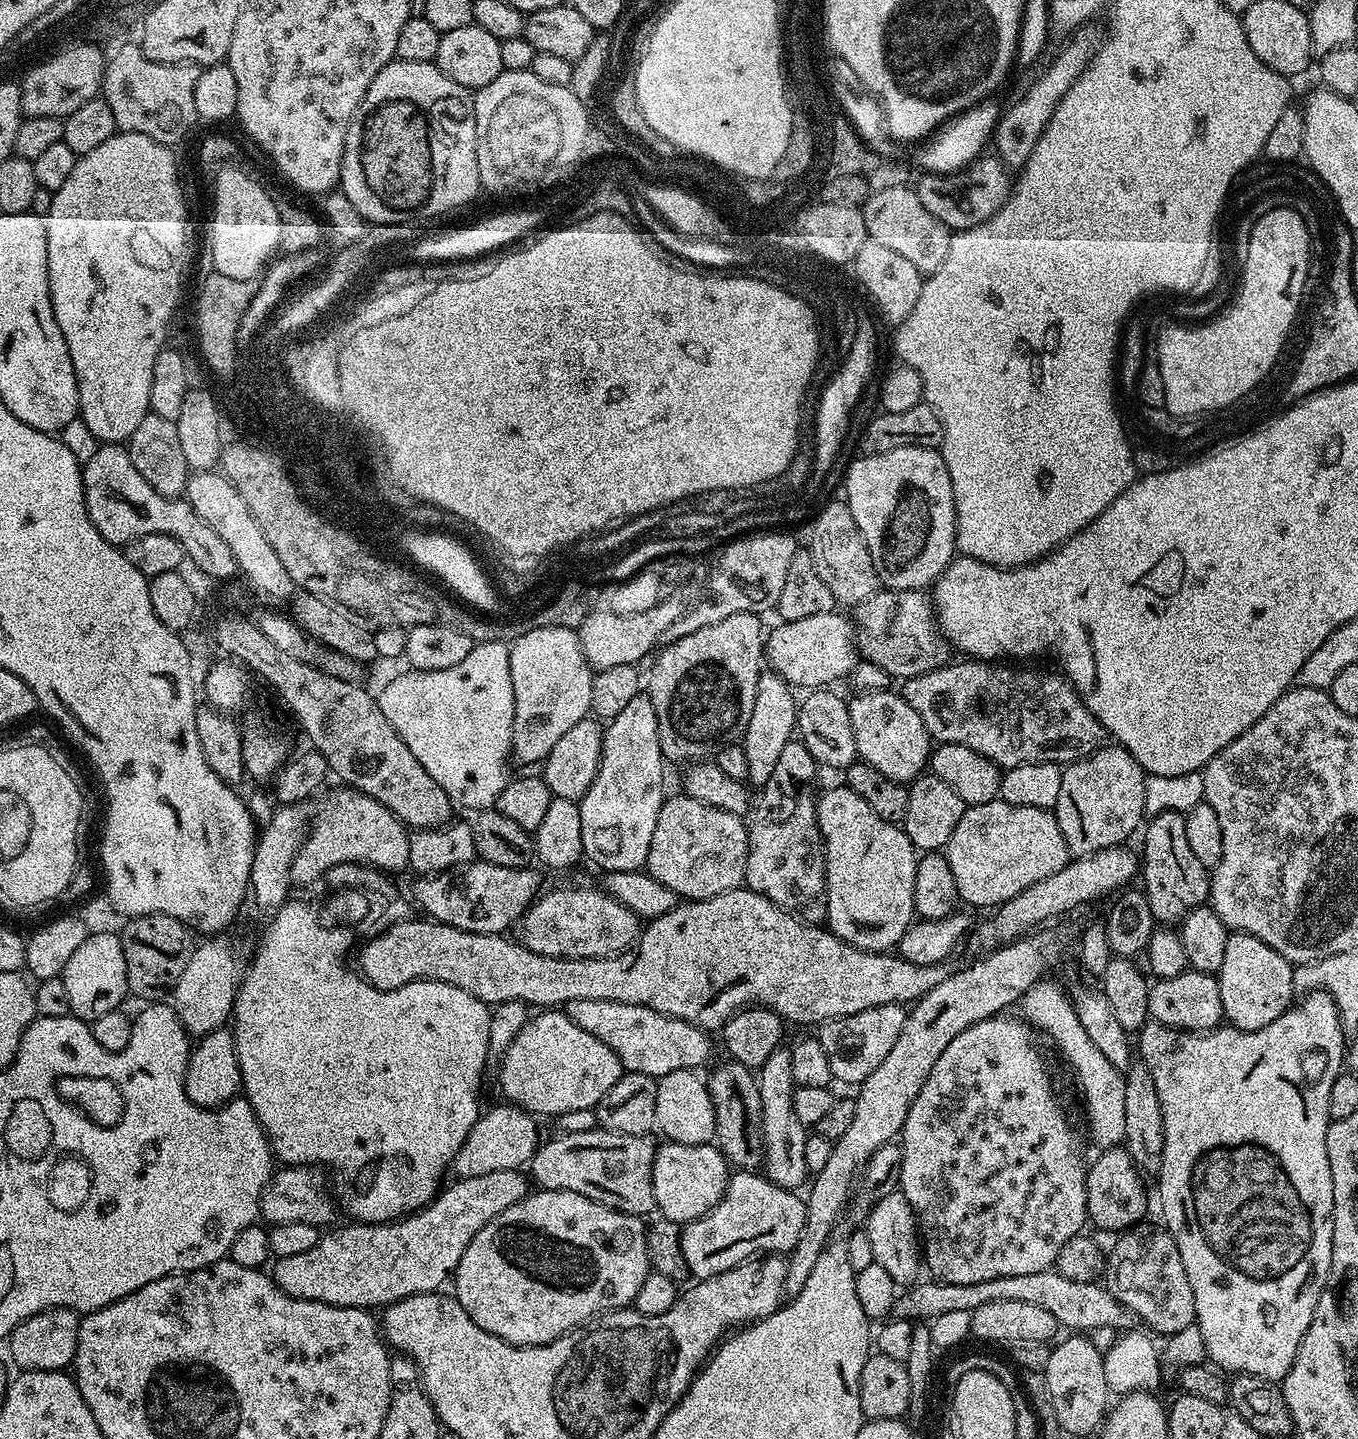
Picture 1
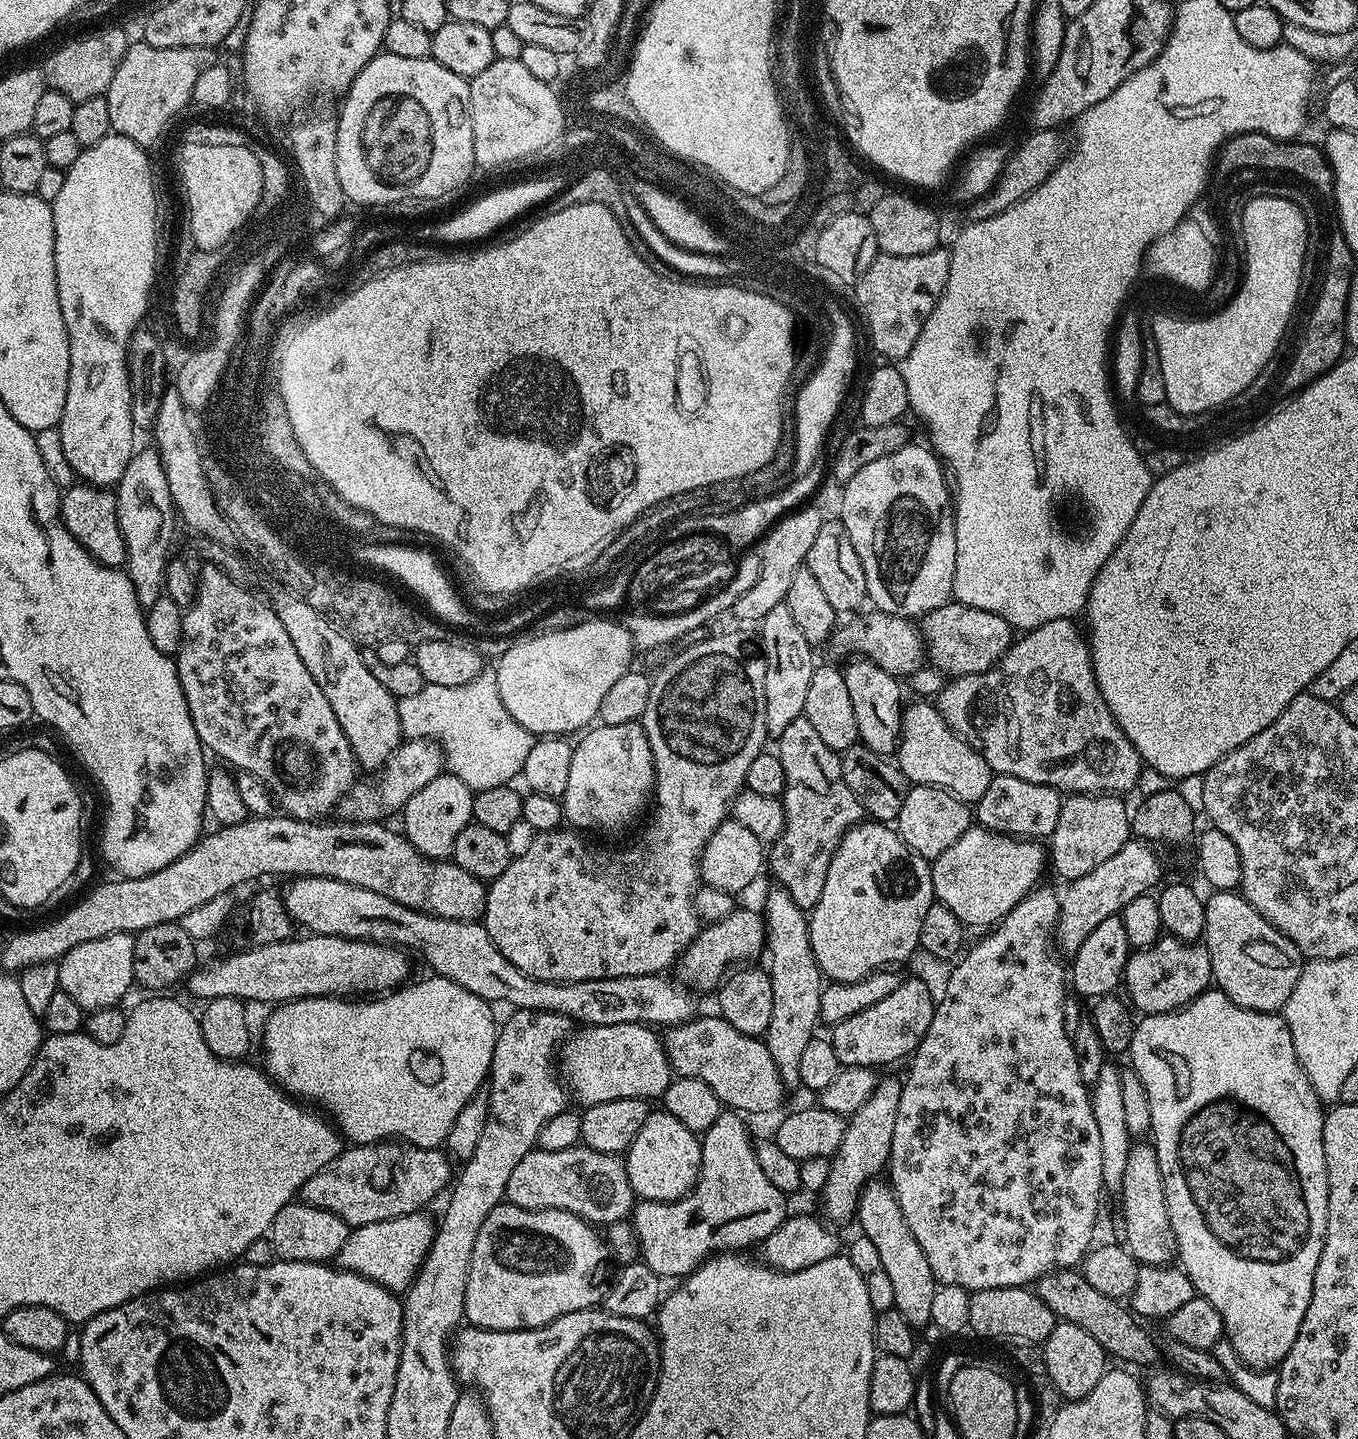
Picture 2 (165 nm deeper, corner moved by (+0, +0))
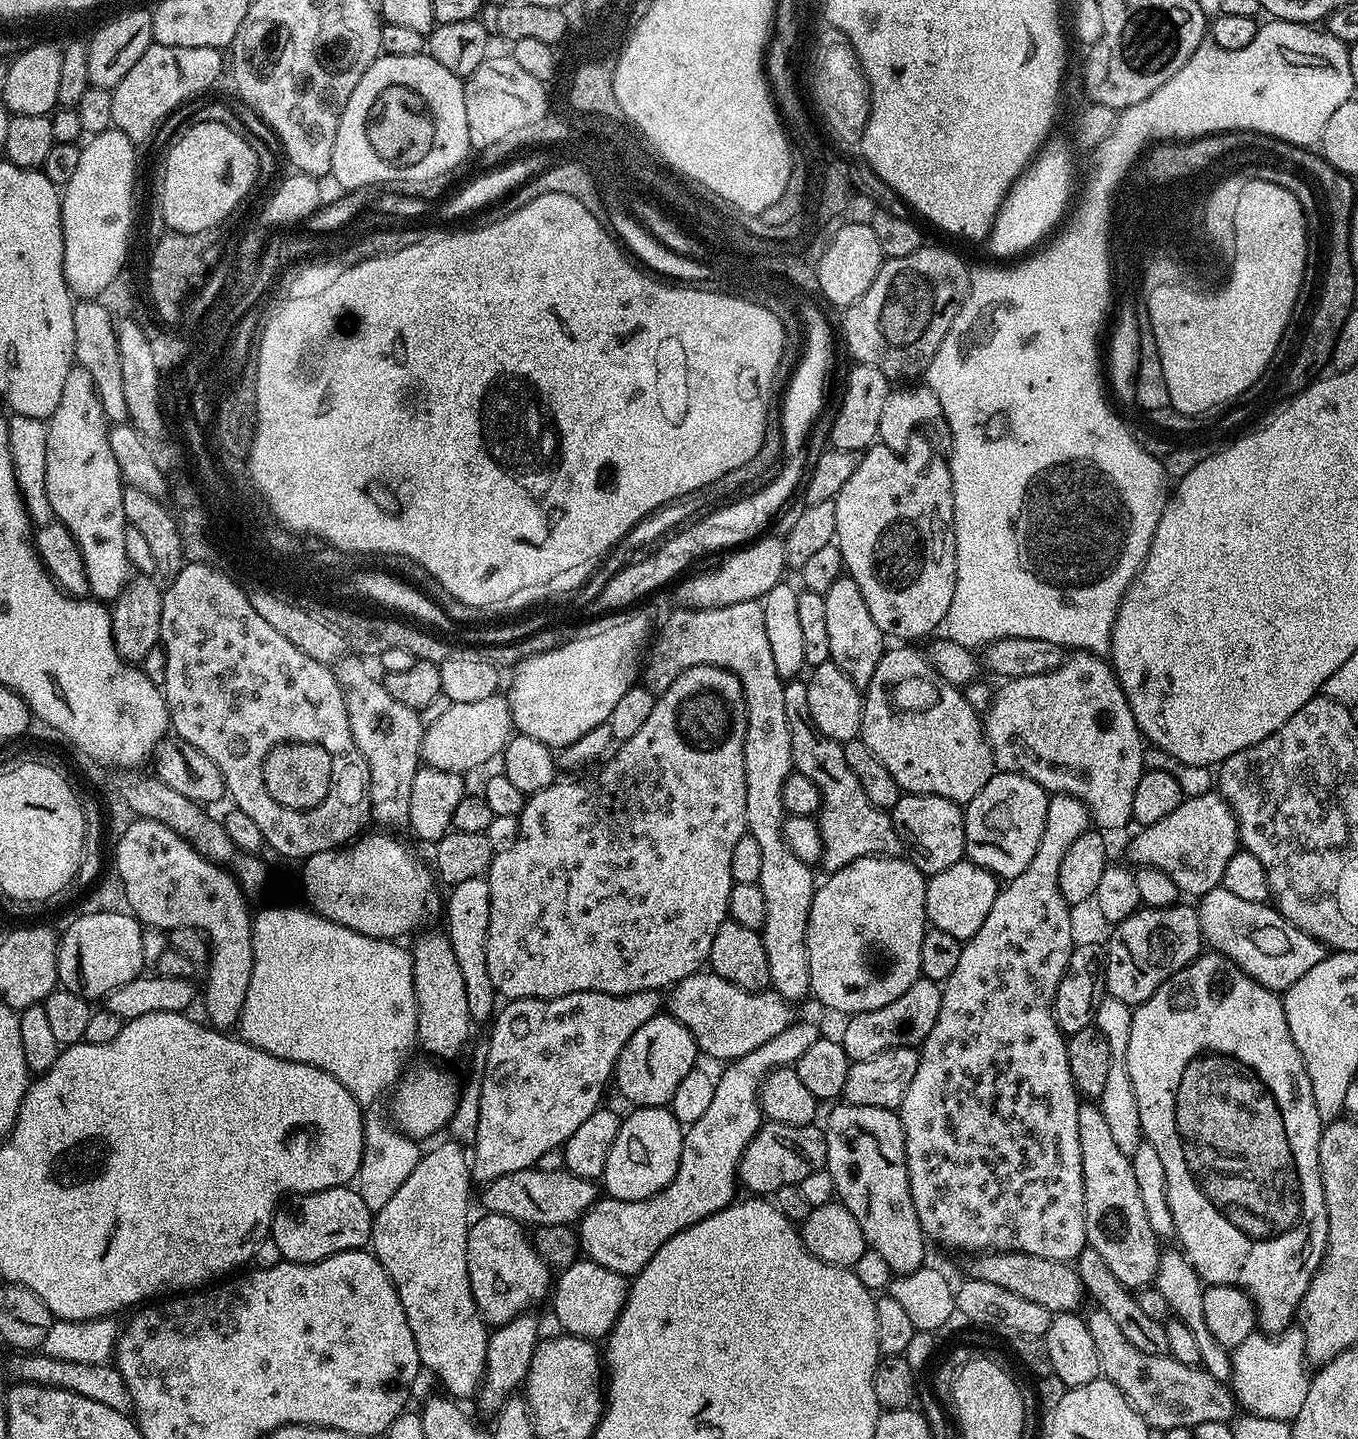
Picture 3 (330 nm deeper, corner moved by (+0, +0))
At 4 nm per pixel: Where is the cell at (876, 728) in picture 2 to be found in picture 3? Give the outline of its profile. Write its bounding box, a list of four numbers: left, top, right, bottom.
[824,574,886,688]

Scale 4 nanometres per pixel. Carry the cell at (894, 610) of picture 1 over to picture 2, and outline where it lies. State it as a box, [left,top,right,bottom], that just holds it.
[918,602,1014,678]

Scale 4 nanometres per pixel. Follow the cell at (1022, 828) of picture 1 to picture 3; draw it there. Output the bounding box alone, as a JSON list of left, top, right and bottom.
[926,859,1001,941]

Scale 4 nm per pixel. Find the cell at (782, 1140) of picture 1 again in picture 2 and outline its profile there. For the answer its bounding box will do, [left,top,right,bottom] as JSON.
[762,886,822,1089]

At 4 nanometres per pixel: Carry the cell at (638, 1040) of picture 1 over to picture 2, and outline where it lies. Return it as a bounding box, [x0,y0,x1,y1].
[662,1014,786,1114]

